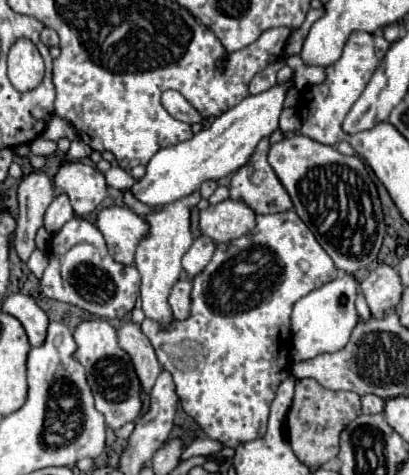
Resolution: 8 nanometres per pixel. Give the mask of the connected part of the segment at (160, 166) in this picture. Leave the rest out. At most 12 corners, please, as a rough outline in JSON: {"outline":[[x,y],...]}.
{"outline":[[294,77],[248,95],[134,183],[166,205],[250,161],[278,129]]}

